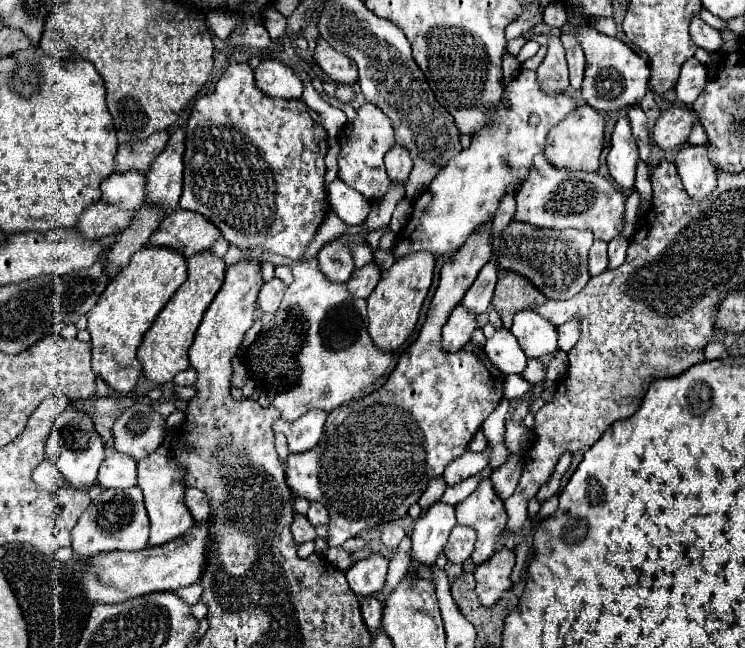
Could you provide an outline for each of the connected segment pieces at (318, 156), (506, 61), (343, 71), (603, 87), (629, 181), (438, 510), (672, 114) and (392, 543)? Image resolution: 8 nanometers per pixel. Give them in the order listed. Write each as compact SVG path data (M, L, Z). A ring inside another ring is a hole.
M231 64L219 78L213 94L195 102L183 156L183 194L179 206L211 220L225 240L241 250L267 250L291 260L301 260L329 214L325 192L327 132L319 116L301 100L265 96L253 80L249 64Z
M505 52L505 54L503 54L503 84L509 86L511 80L519 74L519 70L521 70L519 60L517 60L515 56L511 56L509 52Z
M323 40L317 42L315 48L315 62L323 68L323 72L339 84L355 84L357 82L357 66L351 58L341 52L329 48Z
M565 24L561 32L573 32L585 52L585 80L583 80L581 96L591 108L599 112L613 112L613 110L627 108L627 106L641 102L641 98L647 92L649 64L639 54L635 54L619 38L605 36L597 32L593 26L581 26L581 28L571 30Z
M619 118L613 134L611 134L611 148L607 154L607 168L613 180L621 188L633 188L635 184L635 166L639 160L637 144L631 134L631 126L627 118Z
M435 502L427 512L415 520L411 534L413 560L419 564L433 564L437 554L443 552L445 540L455 526L455 508L443 502Z
M675 106L671 110L665 110L657 118L651 138L659 146L659 150L671 152L687 142L695 120L697 120L697 114L691 112L689 108Z
M388 523L385 525L381 541L387 548L395 550L399 546L399 542L405 537L405 532L401 526L397 526L393 523Z

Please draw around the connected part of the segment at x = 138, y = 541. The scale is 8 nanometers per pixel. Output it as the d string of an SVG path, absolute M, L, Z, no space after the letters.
M139 486L127 488L121 494L111 492L111 500L95 500L89 504L89 508L81 514L77 520L73 532L73 550L75 554L87 558L95 556L105 550L125 550L125 552L137 552L147 546L149 540L149 518L143 506L143 494Z

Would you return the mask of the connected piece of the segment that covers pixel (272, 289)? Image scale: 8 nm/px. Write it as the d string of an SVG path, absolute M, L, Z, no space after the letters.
M273 278L261 286L257 302L259 302L263 312L273 314L273 312L277 312L279 304L283 300L283 294L285 294L285 284L279 278Z

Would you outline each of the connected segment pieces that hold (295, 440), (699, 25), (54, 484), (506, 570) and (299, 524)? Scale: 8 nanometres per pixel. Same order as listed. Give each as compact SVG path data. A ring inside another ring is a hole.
M313 410L295 422L277 420L277 426L279 426L279 432L283 432L287 436L289 452L299 454L299 452L309 452L315 448L315 444L319 442L321 434L323 434L325 420L327 420L325 412Z
M693 18L691 20L691 28L689 28L689 34L691 34L691 40L693 44L697 44L699 48L707 50L707 52L717 52L721 48L721 32L707 26L701 18Z
M43 460L35 470L33 470L33 482L43 490L43 492L53 492L57 488L65 488L65 480L61 480L61 472L57 472L57 466L49 460Z
M501 548L475 570L473 574L477 580L475 592L481 606L491 608L505 590L511 590L513 566L515 566L515 554L507 548Z
M295 514L295 520L291 524L291 534L295 538L297 544L303 544L303 542L309 542L309 540L315 540L315 528L309 524L309 520L301 514Z

